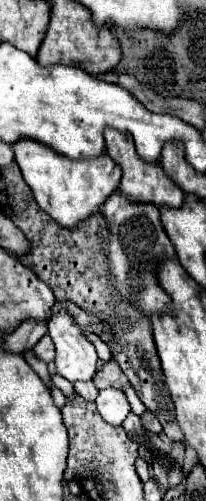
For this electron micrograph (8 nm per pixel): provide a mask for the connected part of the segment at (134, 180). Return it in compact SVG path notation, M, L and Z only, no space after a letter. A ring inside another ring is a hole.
M106 128L104 140L106 140L106 154L112 156L116 160L116 164L122 166L122 180L120 180L120 192L122 194L126 194L134 202L150 202L156 206L178 208L184 202L184 192L178 188L178 184L174 180L170 180L170 176L166 176L160 162L144 162L138 156L138 152L134 148L134 140L130 134L114 130L114 128Z

